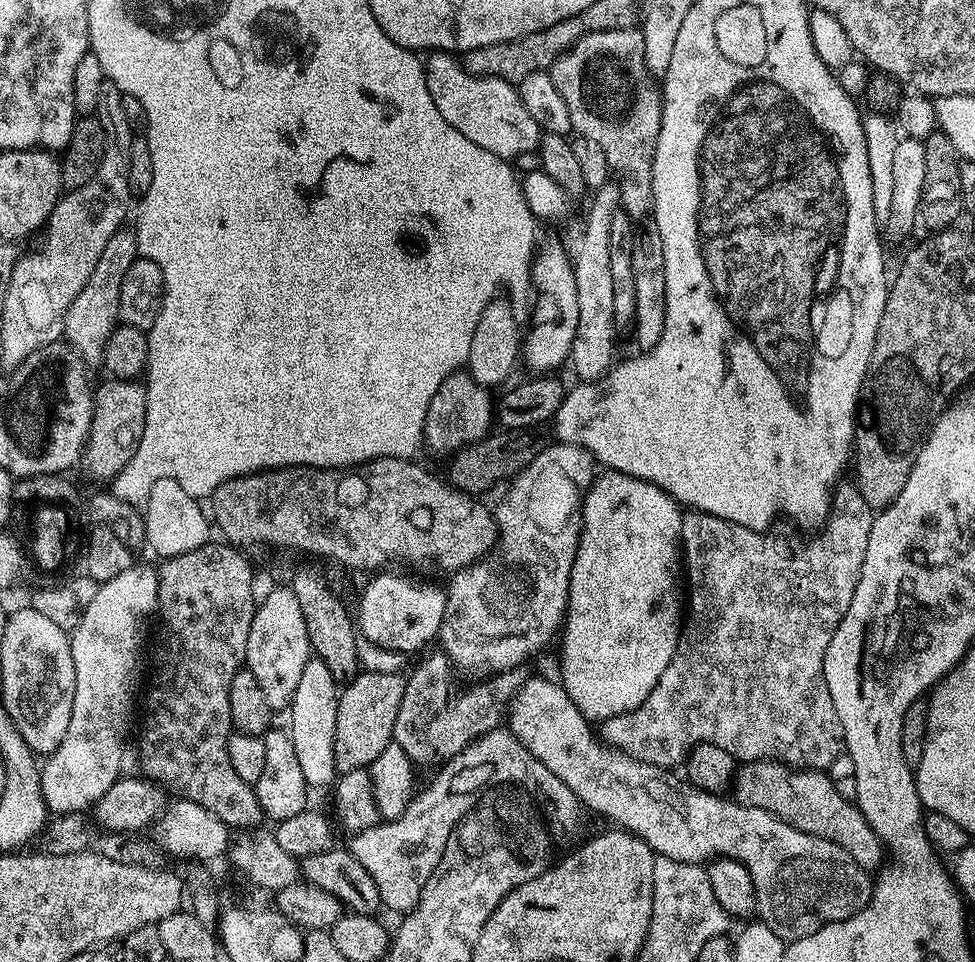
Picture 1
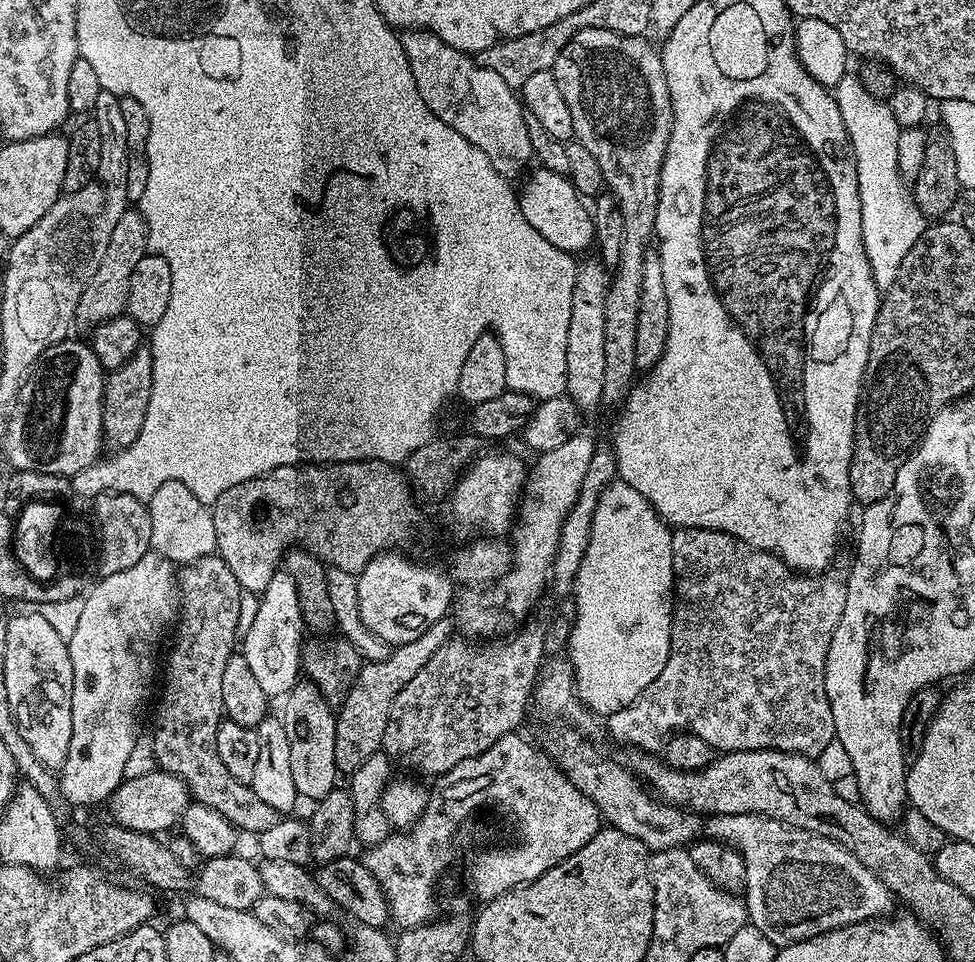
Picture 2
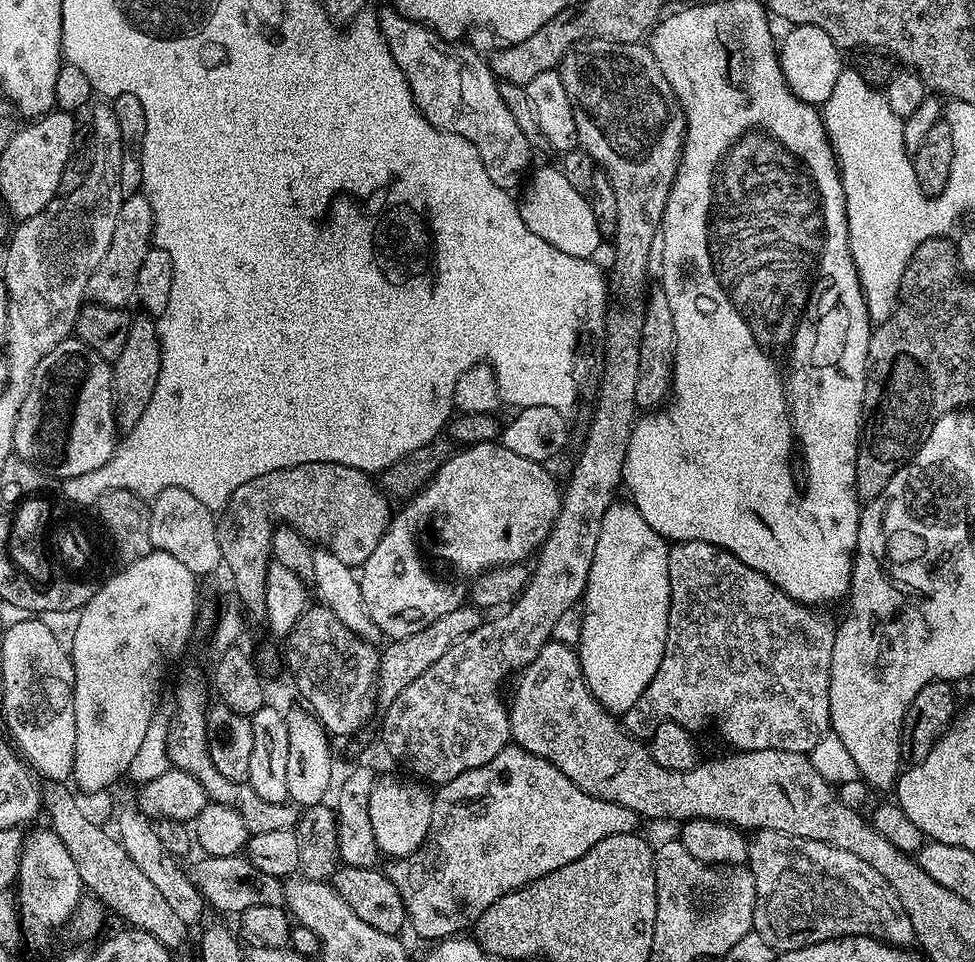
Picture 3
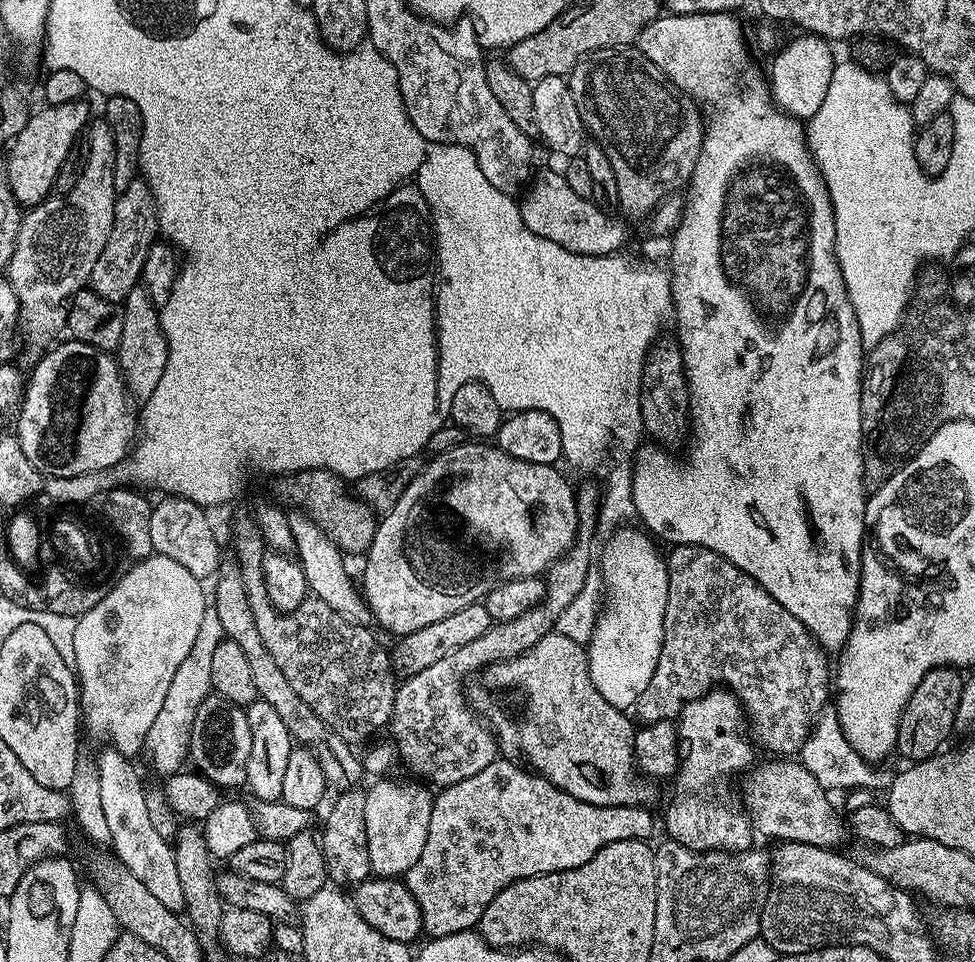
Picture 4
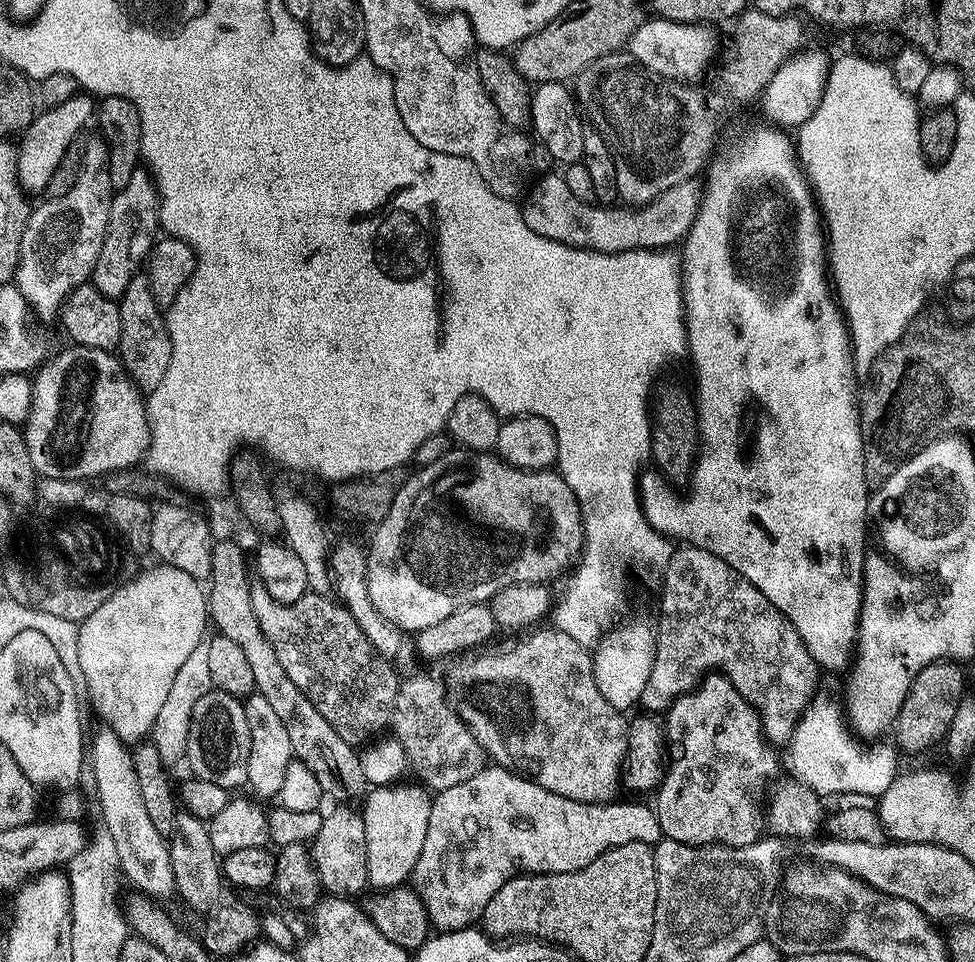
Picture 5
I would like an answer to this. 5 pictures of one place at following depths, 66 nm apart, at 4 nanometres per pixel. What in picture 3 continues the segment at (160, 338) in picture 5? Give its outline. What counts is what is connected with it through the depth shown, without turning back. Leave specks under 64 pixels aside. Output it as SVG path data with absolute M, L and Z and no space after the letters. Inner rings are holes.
M147 314L137 315L130 326L126 346L122 346L122 354L118 354L118 358L112 364L112 398L116 401L116 422L121 429L131 430L138 422L138 418L142 418L146 406L150 406L150 398L154 398L154 386L158 386L158 370L161 366L162 350L157 321Z

